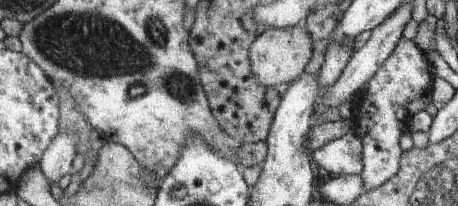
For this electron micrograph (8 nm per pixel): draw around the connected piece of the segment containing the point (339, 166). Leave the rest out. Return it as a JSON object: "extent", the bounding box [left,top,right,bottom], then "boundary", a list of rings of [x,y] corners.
{"extent":[311,132,364,175],"boundary":[[[352,132],[311,152],[314,160],[331,174],[361,175],[364,171],[364,142]]]}

